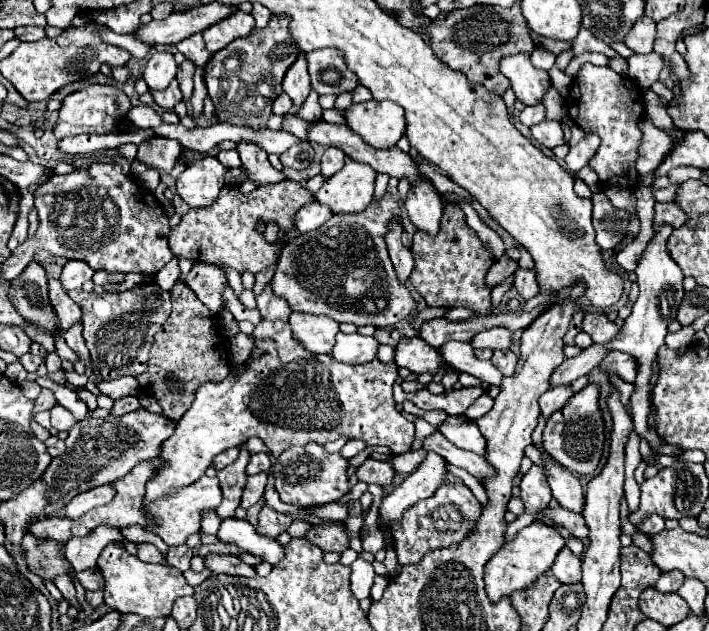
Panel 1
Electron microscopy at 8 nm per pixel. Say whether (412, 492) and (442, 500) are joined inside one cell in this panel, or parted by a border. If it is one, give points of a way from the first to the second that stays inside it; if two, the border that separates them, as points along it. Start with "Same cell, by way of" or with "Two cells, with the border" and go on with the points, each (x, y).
Two cells, with the border (392, 539), (392, 526), (401, 520), (404, 512), (415, 506), (420, 500), (433, 496), (434, 492), (442, 484), (445, 484)

